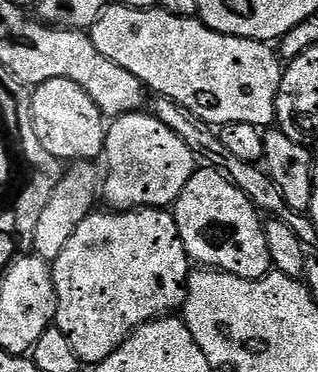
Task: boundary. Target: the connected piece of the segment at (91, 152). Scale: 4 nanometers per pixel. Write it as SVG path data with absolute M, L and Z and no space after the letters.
M66 78L47 80L32 91L32 97L31 116L35 132L51 156L61 159L65 164L76 164L93 162L104 155L106 115L102 114L95 100L91 100L91 96L79 88L79 84Z

